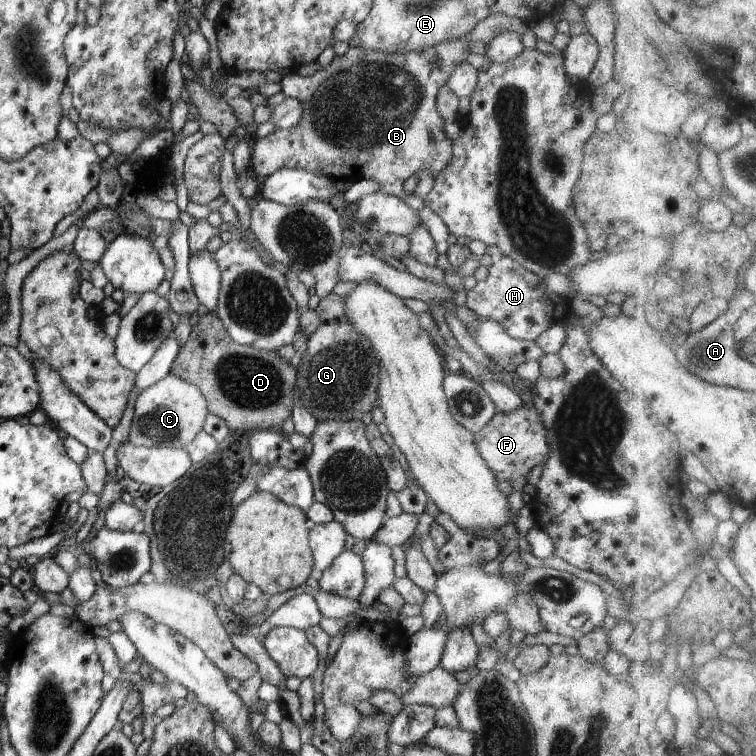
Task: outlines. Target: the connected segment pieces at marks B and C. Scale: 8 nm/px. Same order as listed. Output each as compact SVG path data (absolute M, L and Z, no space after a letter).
M505 14L487 16L466 36L455 41L441 42L430 48L404 54L388 54L365 51L350 47L343 56L335 56L326 68L322 67L312 76L303 77L289 72L281 78L281 91L286 97L294 97L302 103L304 114L292 128L276 129L268 136L259 138L251 148L251 166L258 178L268 178L274 171L304 169L308 172L336 181L356 181L371 178L380 184L380 191L396 195L402 200L407 195L402 184L412 174L429 170L436 176L449 163L452 156L452 140L446 137L445 120L437 109L437 94L453 74L455 68L465 62L470 53L468 41L487 43L496 35L510 32L522 35L528 23Z
M168 373L137 396L127 440L139 447L164 445L184 449L202 430L209 413L207 406L204 395L196 385Z

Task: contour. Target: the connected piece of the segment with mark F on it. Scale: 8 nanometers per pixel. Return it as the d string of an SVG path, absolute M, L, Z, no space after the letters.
M533 402L509 413L497 412L486 426L473 435L480 456L496 475L497 481L509 482L514 491L522 492L528 473L538 464L545 465L551 453L543 418Z

